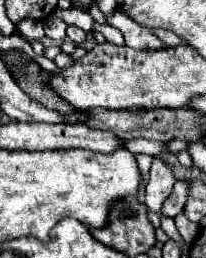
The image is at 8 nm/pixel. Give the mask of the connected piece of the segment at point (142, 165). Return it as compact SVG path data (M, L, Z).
M137 154L136 156L137 164L142 174L142 181L140 184L139 195L137 197L138 202L141 204L145 201L145 188L149 180L149 170L152 164L152 157L146 154Z

